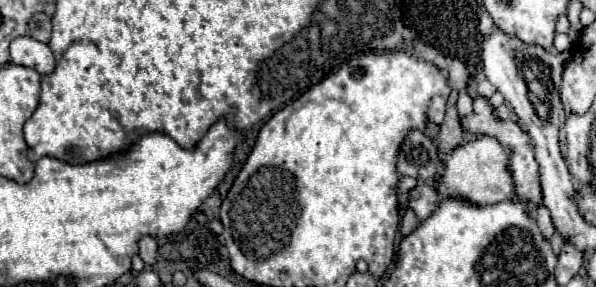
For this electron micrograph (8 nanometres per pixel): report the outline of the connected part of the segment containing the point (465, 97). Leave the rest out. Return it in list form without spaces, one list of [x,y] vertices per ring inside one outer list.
[[[467,90],[459,92],[459,100],[457,100],[457,108],[459,108],[459,116],[461,116],[461,118],[473,112],[471,104],[473,104],[473,98],[469,96],[469,92],[467,92]]]

